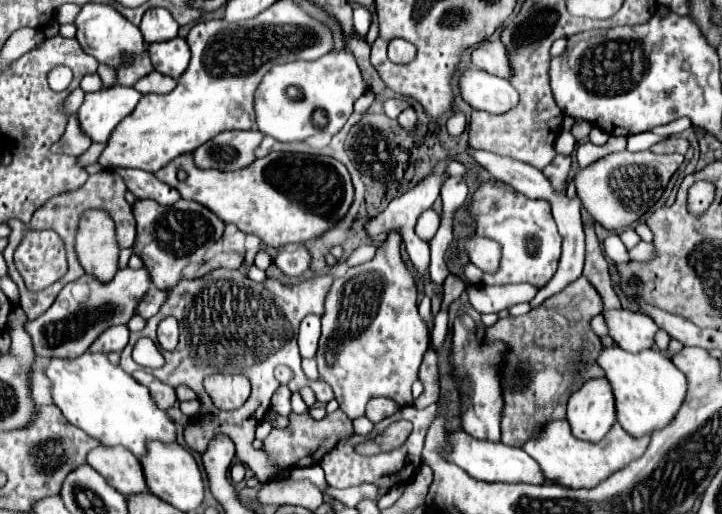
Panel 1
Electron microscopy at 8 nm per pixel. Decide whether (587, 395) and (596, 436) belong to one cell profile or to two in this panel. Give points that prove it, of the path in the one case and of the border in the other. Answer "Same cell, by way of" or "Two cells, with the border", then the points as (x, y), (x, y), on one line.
Same cell, by way of (585, 415)

